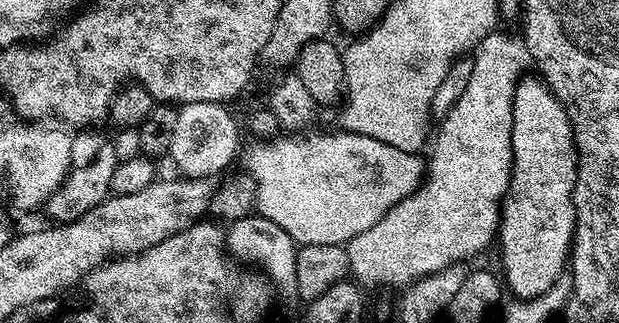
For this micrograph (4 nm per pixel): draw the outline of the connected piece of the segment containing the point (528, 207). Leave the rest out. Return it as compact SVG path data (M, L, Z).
M526 77L521 78L516 85L516 93L513 97L513 123L512 123L512 153L513 153L513 163L512 163L512 175L508 185L507 194L504 196L502 200L502 206L499 208L499 230L498 230L498 245L500 241L500 263L504 266L504 275L503 278L506 280L508 278L508 283L510 286L513 287L514 290L517 291L517 296L520 297L540 297L543 296L545 293L551 292L548 291L552 287L552 282L555 281L556 278L559 277L560 274L565 274L566 271L566 264L569 262L570 259L570 252L572 250L572 245L574 242L574 236L576 234L576 204L572 201L572 193L576 185L576 173L578 170L578 152L576 150L576 141L572 134L572 122L568 120L568 110L564 108L563 103L561 103L559 97L552 91L551 87L548 86L547 82L543 78L535 77L536 79L526 79Z

